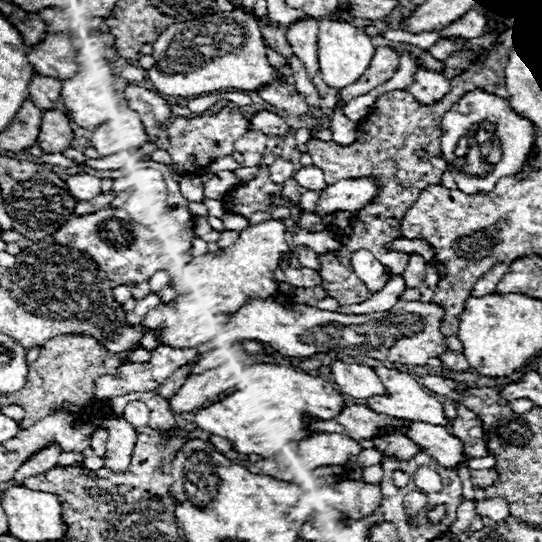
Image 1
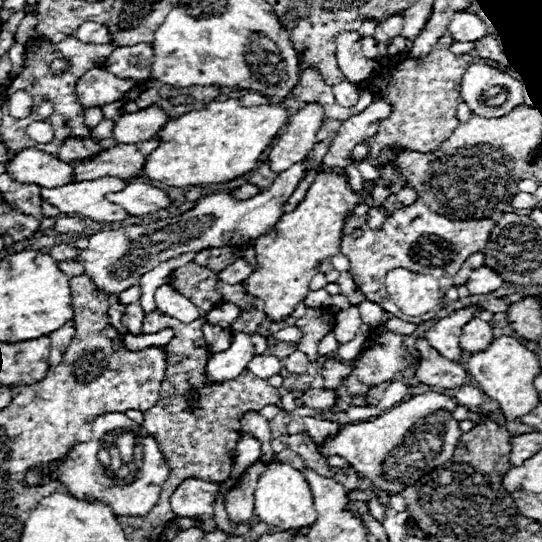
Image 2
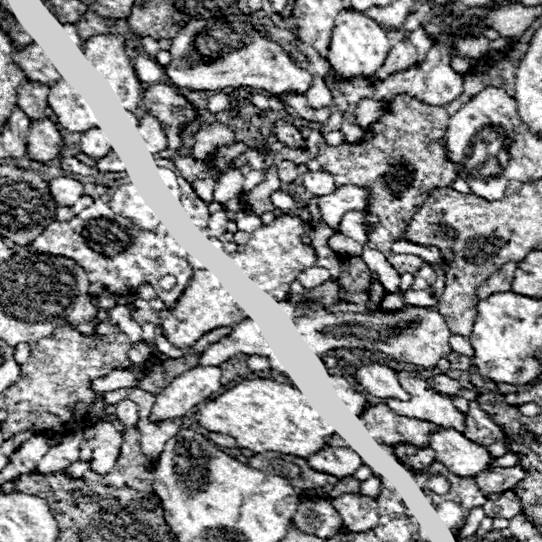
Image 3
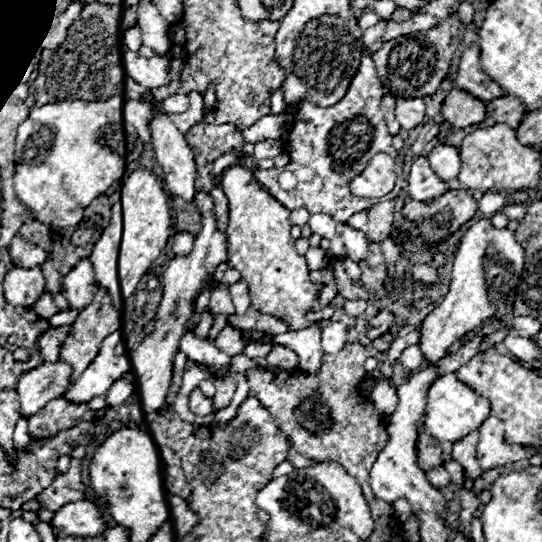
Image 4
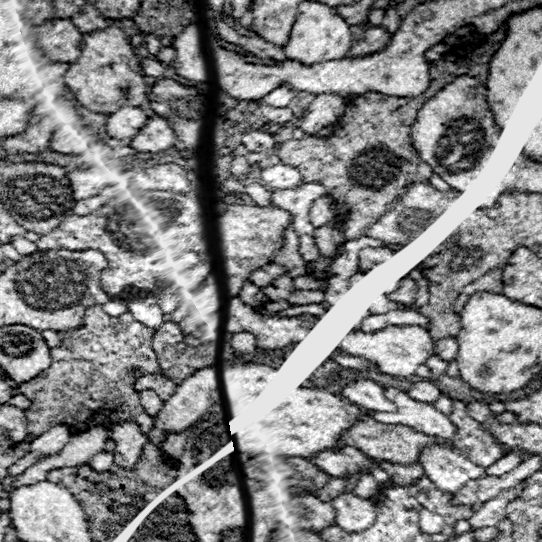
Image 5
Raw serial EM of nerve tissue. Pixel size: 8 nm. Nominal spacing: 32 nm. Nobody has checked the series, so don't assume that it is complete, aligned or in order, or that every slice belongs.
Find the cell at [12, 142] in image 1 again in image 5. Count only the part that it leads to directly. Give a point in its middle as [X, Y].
[36, 139]

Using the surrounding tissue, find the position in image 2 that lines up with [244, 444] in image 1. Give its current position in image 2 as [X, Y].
[235, 106]

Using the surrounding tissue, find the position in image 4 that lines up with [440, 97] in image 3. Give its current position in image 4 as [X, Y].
[378, 475]

